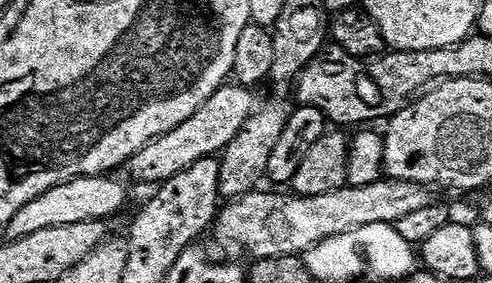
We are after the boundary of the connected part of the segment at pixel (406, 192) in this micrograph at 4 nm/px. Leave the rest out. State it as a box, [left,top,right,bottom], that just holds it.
[213,178,433,260]

